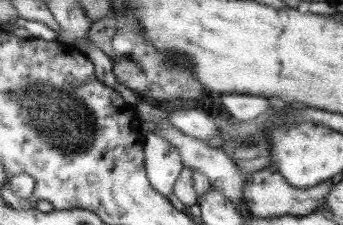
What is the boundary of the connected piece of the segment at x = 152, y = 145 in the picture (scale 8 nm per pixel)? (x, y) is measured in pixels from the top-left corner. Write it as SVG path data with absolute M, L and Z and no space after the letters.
M146 127L143 140L144 168L150 186L162 196L173 192L174 182L182 171L183 164L178 151L162 136Z

